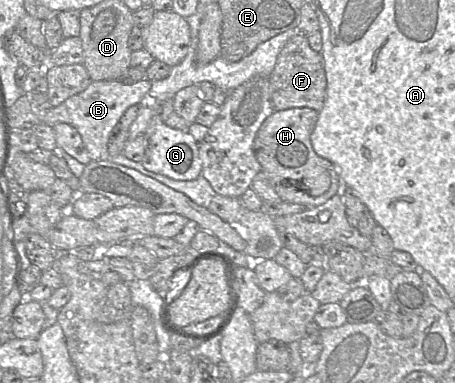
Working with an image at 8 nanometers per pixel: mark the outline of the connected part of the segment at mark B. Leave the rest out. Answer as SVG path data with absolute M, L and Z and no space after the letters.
M147 78L133 84L126 84L119 80L91 80L86 89L40 114L39 123L50 126L57 123L71 125L80 134L91 160L107 159L109 156L108 140L111 131L129 107L142 105L147 101L151 82Z

